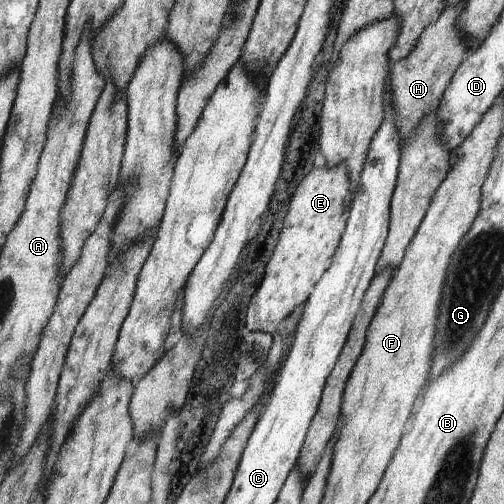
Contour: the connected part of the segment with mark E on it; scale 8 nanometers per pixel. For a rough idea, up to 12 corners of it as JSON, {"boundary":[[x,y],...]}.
{"boundary":[[345,162],[289,199],[244,314],[272,334],[333,258],[352,200]]}

